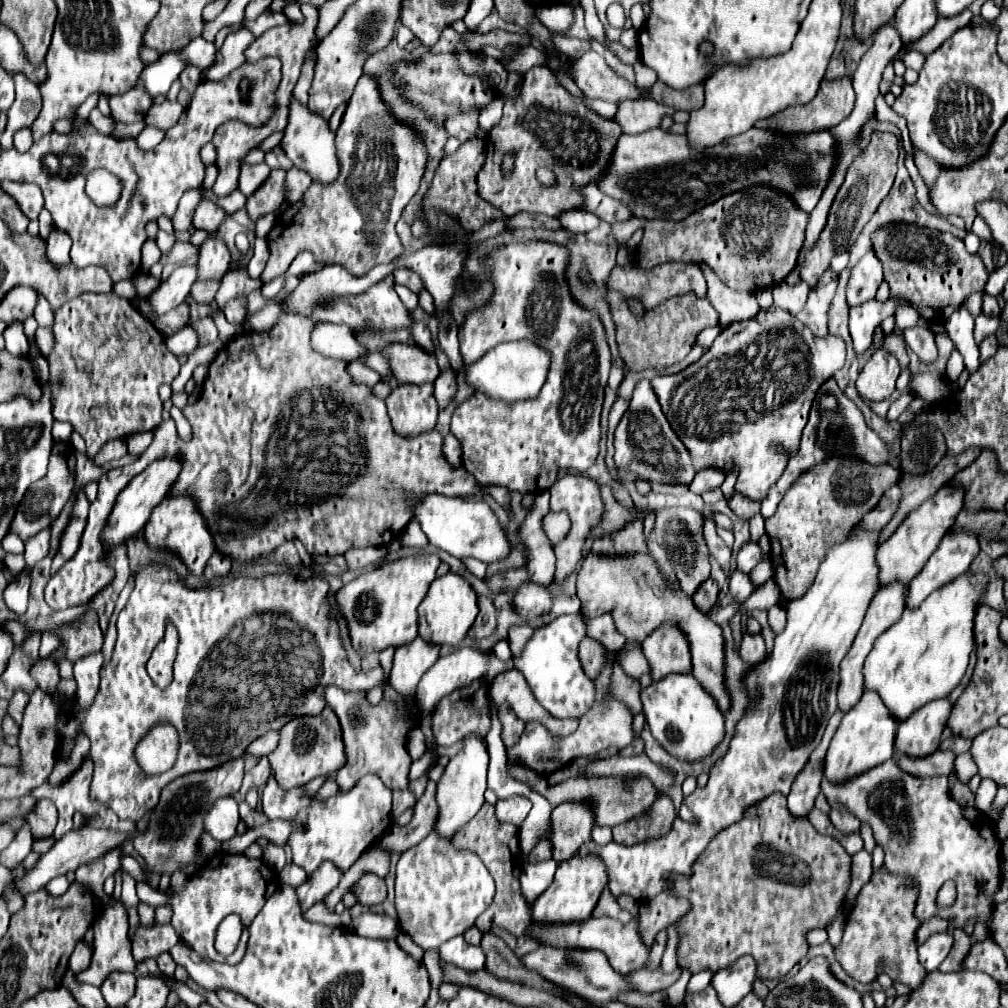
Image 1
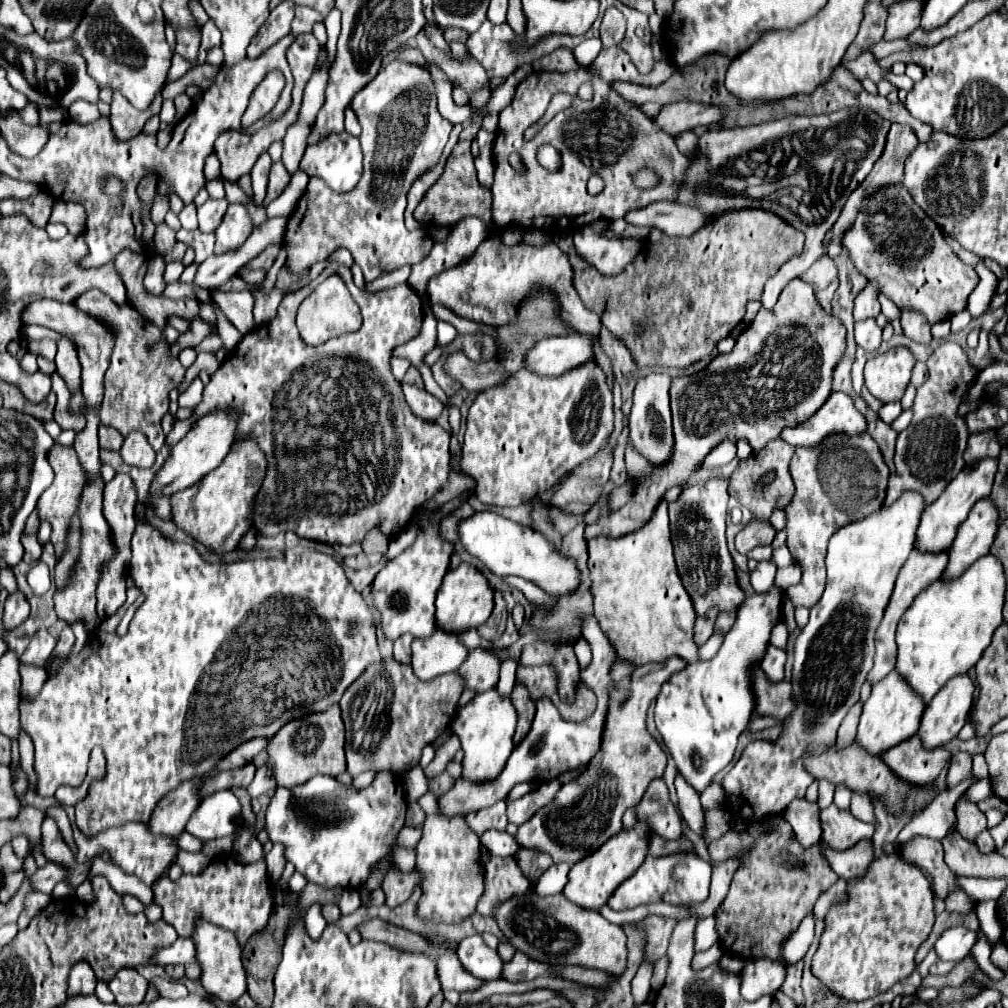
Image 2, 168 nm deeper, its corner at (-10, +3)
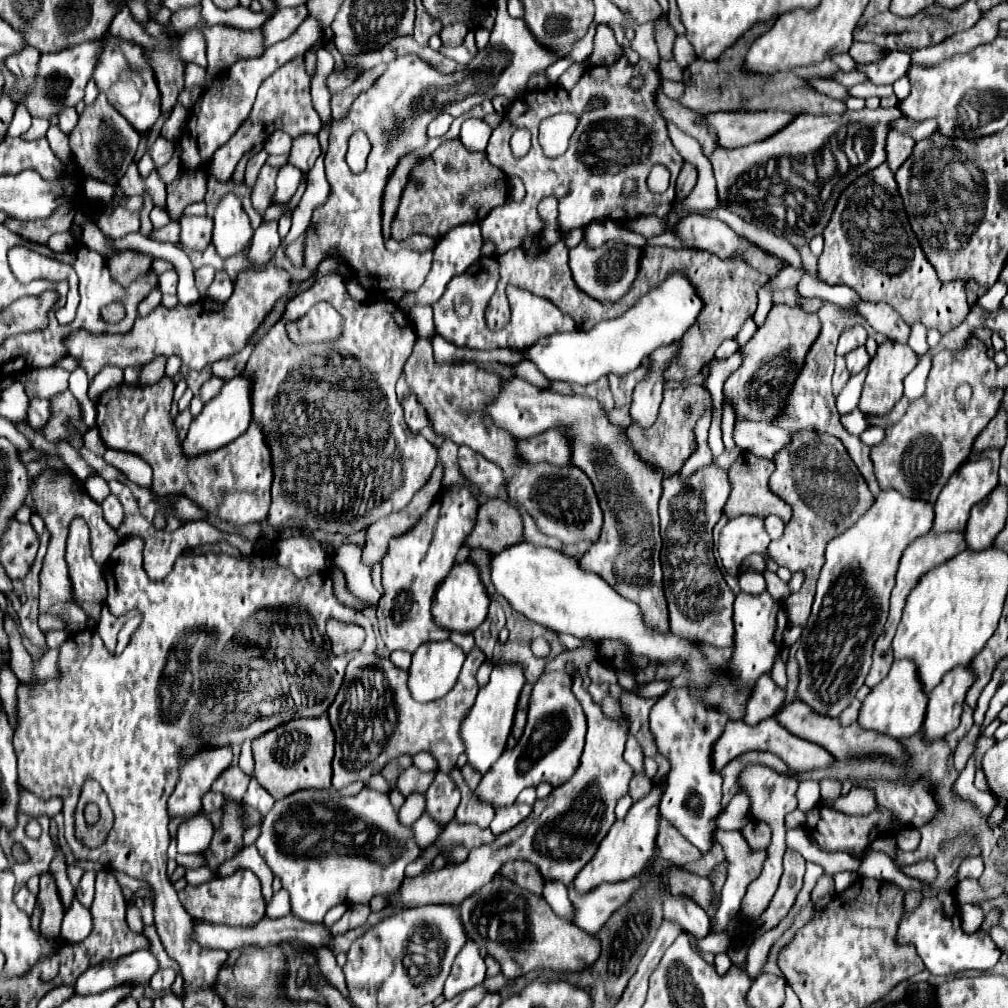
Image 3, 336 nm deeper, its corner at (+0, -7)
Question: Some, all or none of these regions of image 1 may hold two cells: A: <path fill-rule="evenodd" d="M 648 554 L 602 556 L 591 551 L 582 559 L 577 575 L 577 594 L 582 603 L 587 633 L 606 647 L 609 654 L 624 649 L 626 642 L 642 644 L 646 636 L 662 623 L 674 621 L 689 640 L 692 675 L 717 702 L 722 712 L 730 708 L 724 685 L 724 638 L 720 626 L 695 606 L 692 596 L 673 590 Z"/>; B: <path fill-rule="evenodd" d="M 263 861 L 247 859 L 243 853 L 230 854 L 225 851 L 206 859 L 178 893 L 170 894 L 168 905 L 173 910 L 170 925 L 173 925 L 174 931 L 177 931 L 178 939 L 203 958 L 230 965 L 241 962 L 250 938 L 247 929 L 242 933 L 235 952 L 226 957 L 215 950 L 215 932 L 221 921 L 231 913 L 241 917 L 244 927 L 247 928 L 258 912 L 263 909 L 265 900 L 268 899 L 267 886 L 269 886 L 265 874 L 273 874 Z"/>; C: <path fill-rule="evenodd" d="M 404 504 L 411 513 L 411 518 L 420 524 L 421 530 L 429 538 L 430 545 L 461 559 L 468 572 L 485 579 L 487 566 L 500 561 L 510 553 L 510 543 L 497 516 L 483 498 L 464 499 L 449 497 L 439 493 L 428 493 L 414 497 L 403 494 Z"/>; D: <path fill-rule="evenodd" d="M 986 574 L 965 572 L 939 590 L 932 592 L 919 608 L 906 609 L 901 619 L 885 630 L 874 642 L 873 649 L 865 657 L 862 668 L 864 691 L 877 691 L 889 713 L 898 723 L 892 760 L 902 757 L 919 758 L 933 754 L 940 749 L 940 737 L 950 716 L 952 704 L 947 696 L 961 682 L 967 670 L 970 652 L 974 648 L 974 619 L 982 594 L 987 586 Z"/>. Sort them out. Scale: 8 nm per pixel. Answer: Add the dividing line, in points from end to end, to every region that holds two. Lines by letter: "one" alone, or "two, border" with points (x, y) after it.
A: two, border (585, 618), (608, 611), (616, 629), (627, 641)
B: one
C: two, border (459, 558), (470, 555), (487, 564)
D: two, border (946, 697), (932, 699), (898, 723)

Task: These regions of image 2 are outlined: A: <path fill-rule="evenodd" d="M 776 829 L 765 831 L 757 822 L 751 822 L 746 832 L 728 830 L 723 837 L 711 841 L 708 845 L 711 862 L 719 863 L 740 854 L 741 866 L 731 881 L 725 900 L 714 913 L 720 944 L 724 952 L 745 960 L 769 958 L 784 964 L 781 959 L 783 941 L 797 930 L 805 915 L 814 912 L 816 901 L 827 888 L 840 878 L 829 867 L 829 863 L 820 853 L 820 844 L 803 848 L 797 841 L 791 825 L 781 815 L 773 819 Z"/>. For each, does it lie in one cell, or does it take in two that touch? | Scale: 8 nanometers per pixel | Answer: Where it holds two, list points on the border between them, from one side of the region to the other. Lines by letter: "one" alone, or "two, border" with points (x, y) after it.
A: one

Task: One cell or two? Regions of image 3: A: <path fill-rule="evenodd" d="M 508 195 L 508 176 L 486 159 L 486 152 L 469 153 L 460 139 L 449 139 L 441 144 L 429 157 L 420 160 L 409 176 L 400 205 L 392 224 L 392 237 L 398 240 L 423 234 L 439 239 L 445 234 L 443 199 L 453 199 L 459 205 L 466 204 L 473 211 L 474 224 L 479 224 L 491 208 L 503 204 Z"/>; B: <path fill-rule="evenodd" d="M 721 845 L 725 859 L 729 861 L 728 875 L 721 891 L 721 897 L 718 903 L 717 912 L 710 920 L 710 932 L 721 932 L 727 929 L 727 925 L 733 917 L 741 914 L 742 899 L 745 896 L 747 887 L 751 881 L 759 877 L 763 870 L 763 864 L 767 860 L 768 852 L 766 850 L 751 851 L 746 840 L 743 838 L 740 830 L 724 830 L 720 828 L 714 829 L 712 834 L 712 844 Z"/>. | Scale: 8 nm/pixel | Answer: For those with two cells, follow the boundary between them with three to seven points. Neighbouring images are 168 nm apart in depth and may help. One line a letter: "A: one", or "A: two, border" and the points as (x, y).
A: one
B: one

